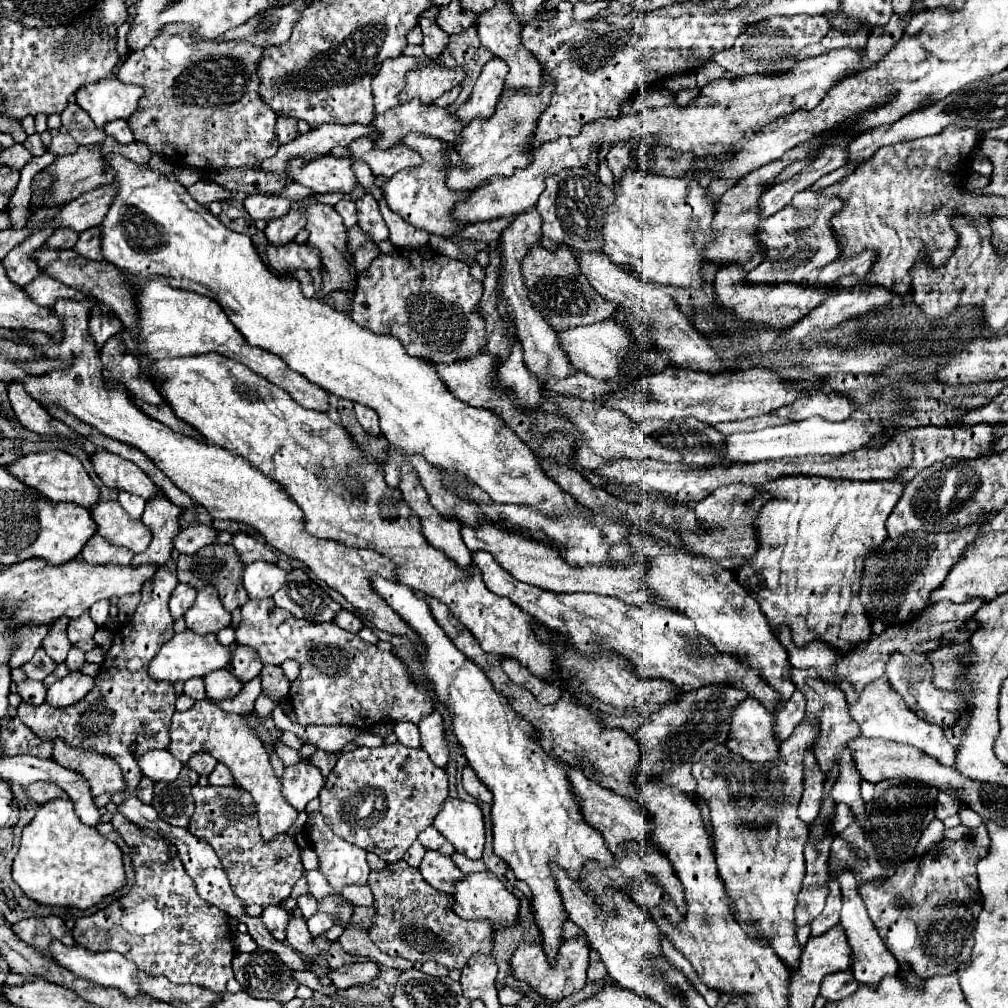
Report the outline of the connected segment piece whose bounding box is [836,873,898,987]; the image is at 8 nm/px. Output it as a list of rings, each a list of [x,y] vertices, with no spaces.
[[[840,873],[840,877],[836,877],[836,881],[838,881],[840,891],[842,891],[842,919],[840,919],[840,925],[844,927],[846,937],[848,937],[848,945],[850,945],[850,949],[854,953],[852,973],[854,973],[858,983],[868,983],[868,985],[874,987],[874,985],[878,985],[878,981],[884,975],[896,975],[898,973],[898,961],[884,947],[876,927],[870,921],[870,917],[868,917],[868,913],[864,909],[864,903],[860,901],[860,895],[858,895],[856,877],[852,877],[852,873]]]

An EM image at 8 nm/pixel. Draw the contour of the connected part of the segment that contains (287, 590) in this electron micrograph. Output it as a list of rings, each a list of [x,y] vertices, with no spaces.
[[[292,569],[286,575],[286,583],[274,593],[272,599],[276,599],[276,605],[290,611],[294,617],[314,623],[332,621],[342,609],[302,569]]]

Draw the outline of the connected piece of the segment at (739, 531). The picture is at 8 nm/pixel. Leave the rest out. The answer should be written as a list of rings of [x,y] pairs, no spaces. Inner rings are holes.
[[[728,485],[728,487],[720,487],[716,489],[712,495],[708,495],[704,501],[692,503],[688,505],[688,509],[692,509],[696,513],[696,517],[700,517],[700,521],[704,521],[704,525],[708,525],[708,533],[678,533],[680,541],[684,543],[684,547],[688,547],[692,553],[698,555],[706,555],[712,559],[732,559],[736,557],[744,557],[748,559],[754,551],[756,551],[756,535],[754,535],[754,527],[752,521],[760,509],[760,505],[768,499],[766,493],[748,487],[748,485]],[[754,499],[752,507],[744,507],[744,501]]]

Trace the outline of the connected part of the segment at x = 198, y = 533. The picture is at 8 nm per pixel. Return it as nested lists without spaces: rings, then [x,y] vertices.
[[[190,525],[174,537],[174,549],[180,553],[196,553],[198,549],[214,543],[216,535],[218,531],[208,525]]]

